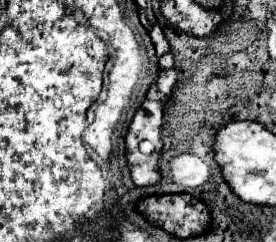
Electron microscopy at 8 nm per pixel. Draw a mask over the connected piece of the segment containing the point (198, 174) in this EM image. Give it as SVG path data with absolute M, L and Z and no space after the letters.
M179 154L171 158L169 170L171 170L171 180L185 188L201 186L211 174L209 166L195 154Z

